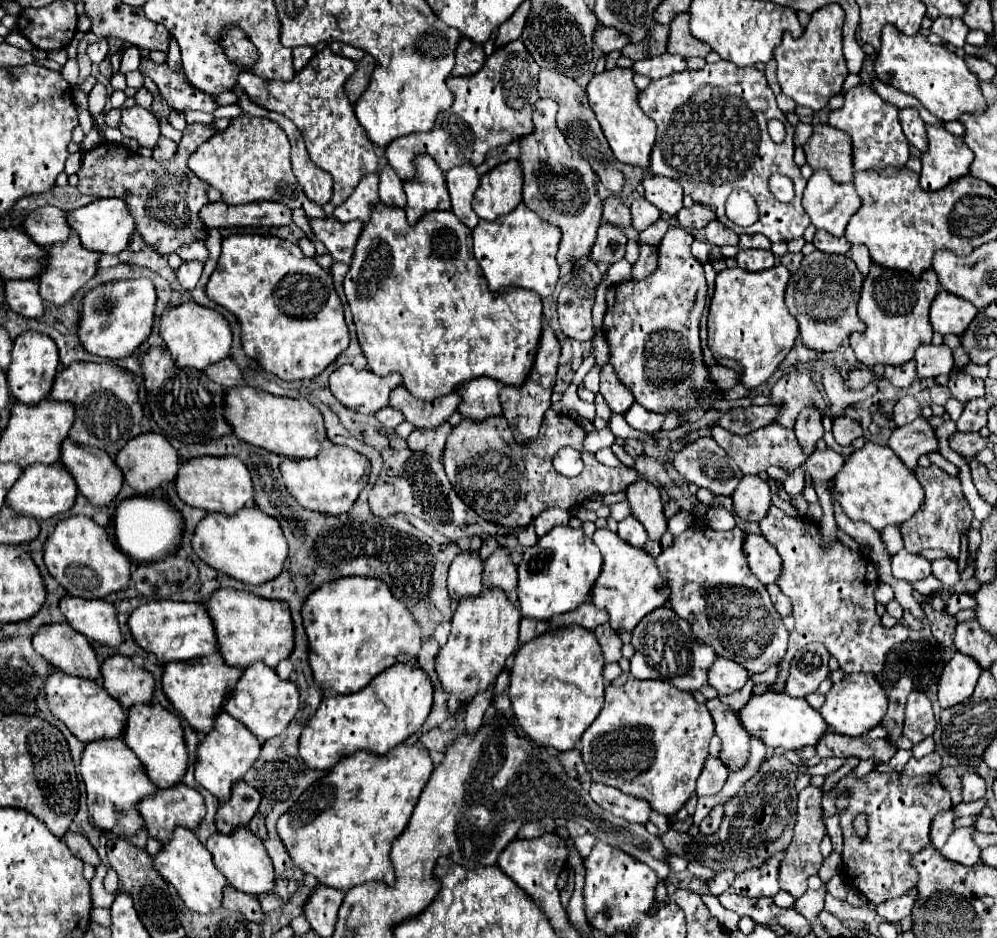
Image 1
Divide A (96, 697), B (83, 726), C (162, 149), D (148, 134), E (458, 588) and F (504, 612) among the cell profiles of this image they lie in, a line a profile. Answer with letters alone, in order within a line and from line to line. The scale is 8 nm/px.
A B
C
D
E
F

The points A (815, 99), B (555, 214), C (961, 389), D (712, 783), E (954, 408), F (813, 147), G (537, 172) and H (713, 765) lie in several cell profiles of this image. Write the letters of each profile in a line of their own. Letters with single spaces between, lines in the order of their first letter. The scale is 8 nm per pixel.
A
B G
C
D H
E
F

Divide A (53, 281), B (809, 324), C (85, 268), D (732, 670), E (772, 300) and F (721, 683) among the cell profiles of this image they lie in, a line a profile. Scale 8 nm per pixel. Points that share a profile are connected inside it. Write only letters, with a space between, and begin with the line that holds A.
A C
B
D F
E

